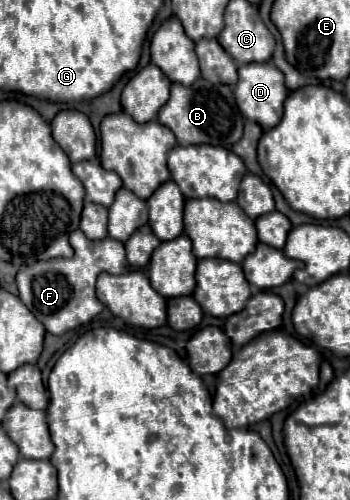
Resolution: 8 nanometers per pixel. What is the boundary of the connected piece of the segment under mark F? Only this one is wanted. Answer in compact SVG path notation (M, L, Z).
M76 229L74 233L70 233L70 245L74 249L74 255L70 259L36 261L34 265L24 265L16 275L22 303L52 335L72 331L96 317L104 309L104 305L96 299L94 285L98 273L106 271L112 275L120 275L128 267L124 243L114 241L112 237L104 237L102 241L90 241L80 229Z

